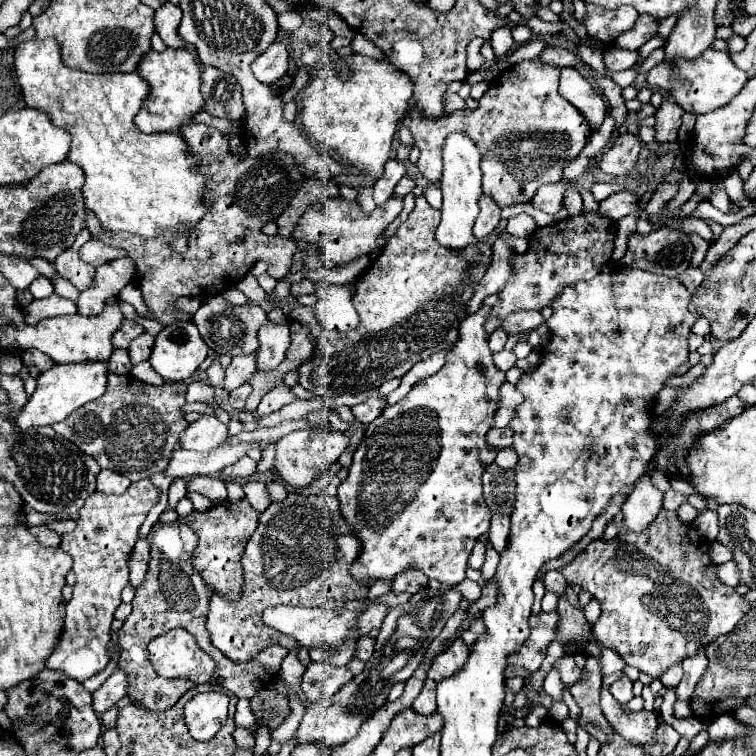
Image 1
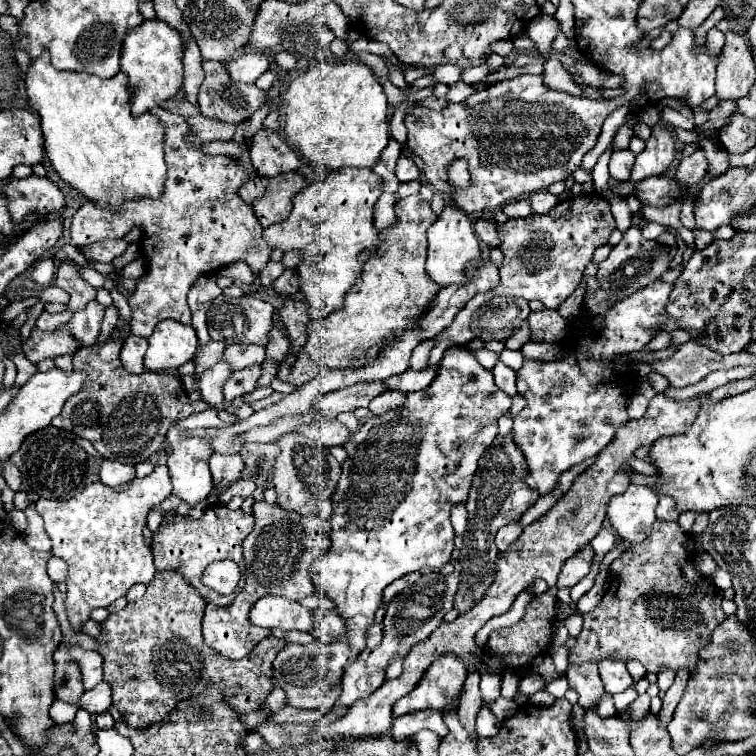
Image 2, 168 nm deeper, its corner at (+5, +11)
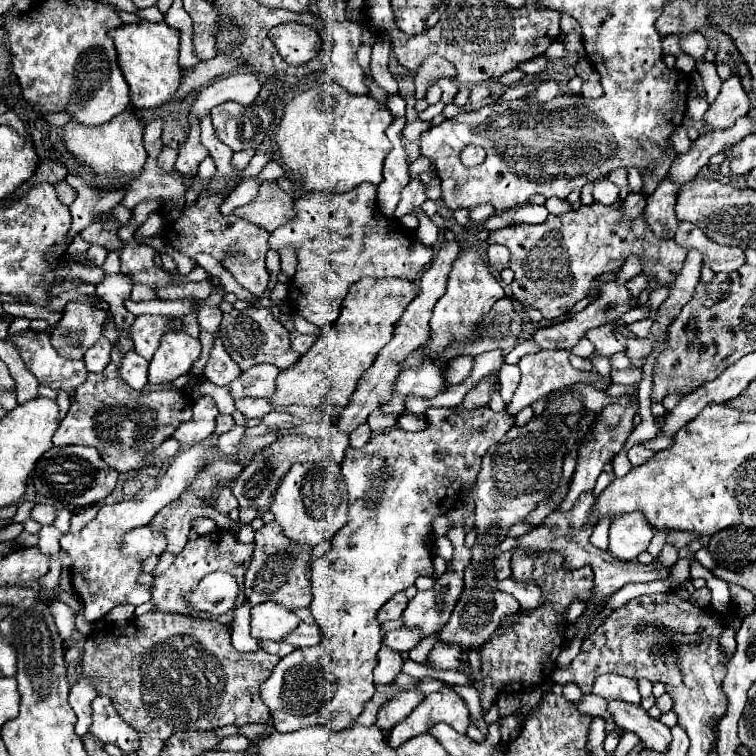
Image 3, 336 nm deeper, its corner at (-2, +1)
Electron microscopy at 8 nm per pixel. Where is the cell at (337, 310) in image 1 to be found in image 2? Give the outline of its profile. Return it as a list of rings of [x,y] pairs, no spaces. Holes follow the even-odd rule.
[[[340,168],[298,192],[286,220],[264,228],[270,248],[302,252],[296,272],[310,320],[322,320],[342,306],[344,294],[356,284],[354,280],[362,272],[362,262],[358,260],[362,252],[368,252],[368,258],[378,254],[380,232],[374,228],[374,204],[380,194],[378,176],[370,168]]]

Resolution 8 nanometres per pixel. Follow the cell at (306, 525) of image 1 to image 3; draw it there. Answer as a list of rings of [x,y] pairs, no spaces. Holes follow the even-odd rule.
[[[273,520],[255,532],[255,554],[245,574],[245,596],[251,606],[261,602],[277,602],[285,608],[307,608],[311,604],[309,568],[313,548],[297,544],[283,534],[283,528]]]

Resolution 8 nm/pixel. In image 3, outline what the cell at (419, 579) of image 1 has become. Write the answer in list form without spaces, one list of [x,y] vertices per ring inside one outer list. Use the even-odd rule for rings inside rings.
[[[399,592],[399,594],[395,594],[381,610],[379,610],[379,614],[377,614],[377,620],[379,620],[379,624],[383,624],[383,622],[387,622],[387,620],[399,620],[401,618],[401,612],[405,610],[405,606],[407,606],[407,596],[405,596],[405,592]]]

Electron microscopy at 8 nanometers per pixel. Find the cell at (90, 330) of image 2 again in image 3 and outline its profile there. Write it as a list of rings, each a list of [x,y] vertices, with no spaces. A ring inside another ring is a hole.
[[[101,332],[99,340],[85,352],[83,360],[85,360],[85,366],[89,372],[101,372],[105,370],[105,366],[109,364],[109,354],[111,354],[111,342],[109,338]]]

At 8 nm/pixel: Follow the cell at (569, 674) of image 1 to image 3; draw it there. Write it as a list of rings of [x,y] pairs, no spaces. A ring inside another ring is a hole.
[[[607,700],[607,710],[617,726],[641,736],[643,744],[651,746],[651,750],[659,750],[661,754],[665,752],[665,746],[669,744],[671,738],[669,728],[657,718],[651,718],[639,704],[623,700]]]

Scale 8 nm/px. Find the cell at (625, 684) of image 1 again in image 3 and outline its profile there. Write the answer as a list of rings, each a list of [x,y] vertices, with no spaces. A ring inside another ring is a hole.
[[[603,674],[601,678],[597,678],[597,682],[593,684],[593,694],[603,696],[603,698],[621,698],[633,704],[641,702],[637,680],[625,678],[619,674]]]

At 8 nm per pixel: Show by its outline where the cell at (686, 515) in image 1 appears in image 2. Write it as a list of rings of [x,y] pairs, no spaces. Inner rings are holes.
[[[660,496],[660,502],[658,502],[658,508],[656,508],[656,516],[658,520],[662,522],[672,522],[672,520],[678,520],[678,512],[676,512],[676,506],[672,502],[670,496]]]

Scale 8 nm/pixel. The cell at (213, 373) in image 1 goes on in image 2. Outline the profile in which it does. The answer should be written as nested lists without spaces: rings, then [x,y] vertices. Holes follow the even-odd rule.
[[[214,274],[198,276],[196,284],[190,288],[188,304],[190,304],[190,310],[192,310],[192,326],[196,328],[200,344],[206,344],[210,340],[208,330],[206,330],[206,312],[208,312],[212,300],[220,294],[222,294],[222,290],[218,288]]]

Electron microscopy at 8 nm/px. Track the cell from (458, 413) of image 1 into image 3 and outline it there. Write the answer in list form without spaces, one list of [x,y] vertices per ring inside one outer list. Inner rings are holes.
[[[479,406],[479,408],[473,408],[469,412],[455,412],[455,408],[433,408],[433,410],[427,410],[425,412],[425,418],[427,418],[427,428],[425,430],[419,430],[419,432],[405,432],[405,430],[399,430],[399,428],[389,428],[381,434],[373,434],[371,440],[363,446],[363,448],[347,448],[345,452],[345,460],[341,462],[341,472],[343,472],[343,478],[347,482],[347,492],[349,492],[349,510],[347,510],[347,516],[349,516],[349,522],[333,536],[333,548],[317,558],[311,566],[311,590],[313,590],[313,602],[311,602],[311,612],[313,612],[313,618],[315,622],[321,626],[323,630],[323,644],[319,646],[311,646],[311,648],[299,648],[295,652],[291,652],[289,656],[281,658],[281,662],[273,668],[271,676],[261,684],[261,698],[263,702],[269,706],[271,710],[271,716],[273,716],[273,726],[275,730],[279,732],[293,732],[293,730],[299,730],[299,728],[307,728],[307,726],[317,726],[317,724],[323,724],[323,726],[329,726],[331,730],[343,730],[343,728],[351,728],[355,726],[355,718],[361,714],[363,710],[363,704],[373,696],[375,692],[375,684],[373,684],[373,668],[377,666],[377,652],[381,648],[381,628],[379,628],[379,622],[377,622],[377,612],[379,608],[397,592],[409,588],[415,584],[415,580],[423,574],[431,574],[433,572],[433,528],[431,528],[431,522],[433,518],[441,516],[441,514],[447,514],[461,498],[463,492],[469,490],[469,486],[473,486],[477,482],[477,474],[481,470],[481,458],[485,456],[485,452],[495,446],[503,436],[505,432],[515,424],[515,418],[511,414],[507,414],[505,410],[495,414],[489,406]]]

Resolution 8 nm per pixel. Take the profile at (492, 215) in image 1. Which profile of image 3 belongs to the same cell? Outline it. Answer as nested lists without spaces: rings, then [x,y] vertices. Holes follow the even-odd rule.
[[[491,244],[489,250],[487,250],[487,254],[489,254],[489,264],[491,264],[493,270],[501,272],[501,270],[509,268],[509,250],[505,246]]]

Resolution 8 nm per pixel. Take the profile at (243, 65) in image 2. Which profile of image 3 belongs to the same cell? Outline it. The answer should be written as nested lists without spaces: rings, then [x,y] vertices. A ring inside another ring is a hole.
[[[237,72],[231,76],[219,78],[197,96],[197,100],[191,106],[191,116],[203,118],[205,114],[211,112],[211,108],[227,100],[251,104],[257,98],[259,88],[261,88],[261,82],[253,72]]]

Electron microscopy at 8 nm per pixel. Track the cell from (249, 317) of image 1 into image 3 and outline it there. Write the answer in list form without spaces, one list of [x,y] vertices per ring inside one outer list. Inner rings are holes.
[[[245,308],[245,310],[231,310],[223,314],[221,326],[219,326],[219,338],[227,350],[227,354],[241,366],[241,370],[247,370],[255,364],[273,364],[279,370],[291,368],[299,354],[291,350],[289,346],[289,332],[273,318],[273,314],[267,308]]]

